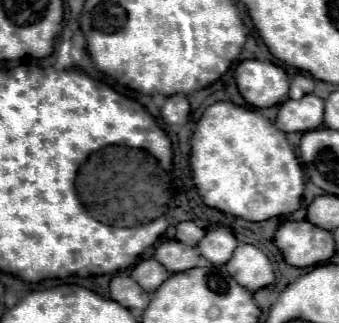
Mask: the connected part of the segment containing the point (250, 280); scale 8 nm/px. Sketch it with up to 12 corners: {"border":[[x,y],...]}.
{"border":[[240,244],[226,264],[250,292],[274,282],[268,256]]}

